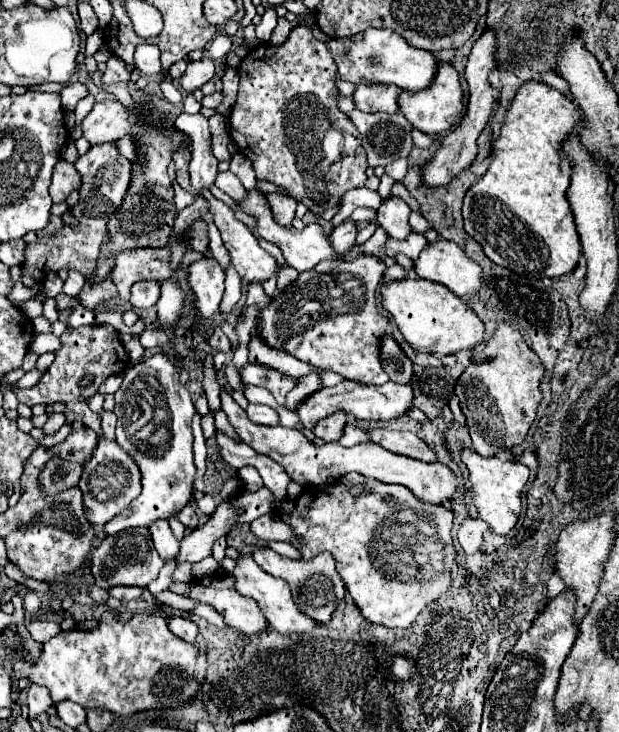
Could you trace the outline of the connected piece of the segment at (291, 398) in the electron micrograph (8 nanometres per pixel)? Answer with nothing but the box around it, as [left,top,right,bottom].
[286,373,322,411]

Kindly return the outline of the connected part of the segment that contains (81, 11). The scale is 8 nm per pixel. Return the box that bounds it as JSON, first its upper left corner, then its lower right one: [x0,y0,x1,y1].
[78,1,98,35]

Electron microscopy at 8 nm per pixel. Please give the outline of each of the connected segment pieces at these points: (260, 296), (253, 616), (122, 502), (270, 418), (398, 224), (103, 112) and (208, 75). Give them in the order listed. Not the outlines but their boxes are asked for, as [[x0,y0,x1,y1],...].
[[246,283,270,309],[186,575,266,635],[78,411,142,527],[244,405,278,425],[378,197,410,239],[82,99,132,145],[180,57,216,93]]

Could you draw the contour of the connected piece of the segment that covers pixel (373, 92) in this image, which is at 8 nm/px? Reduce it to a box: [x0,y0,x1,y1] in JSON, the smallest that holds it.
[354,83,400,113]

